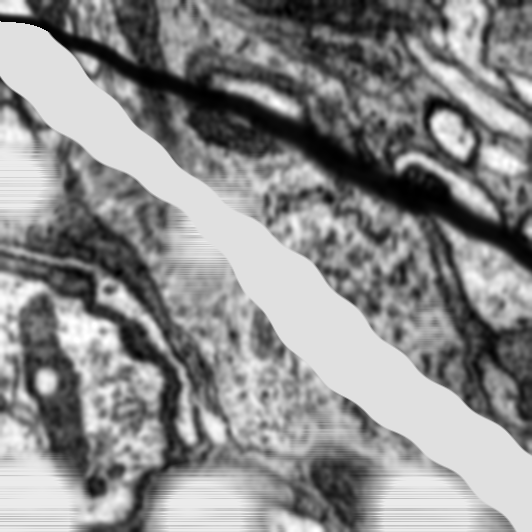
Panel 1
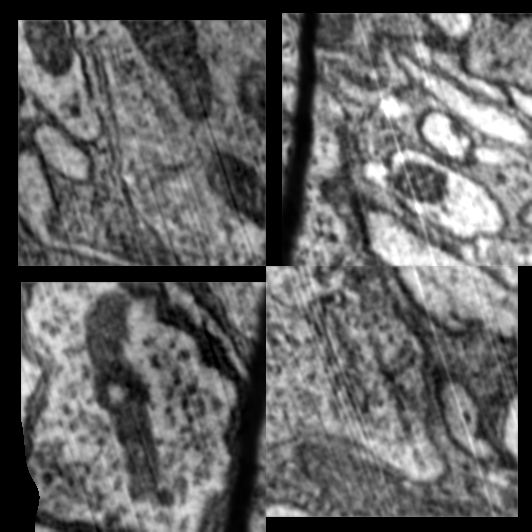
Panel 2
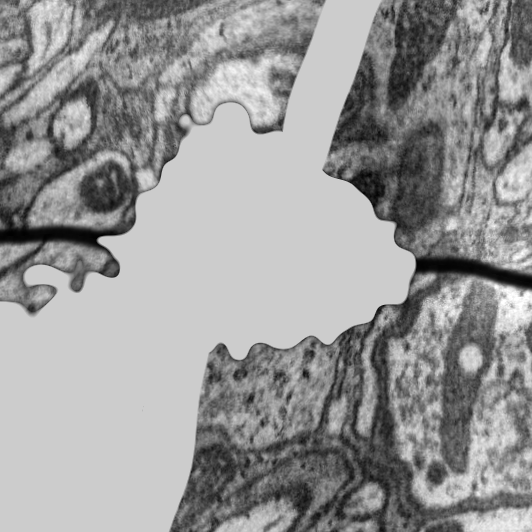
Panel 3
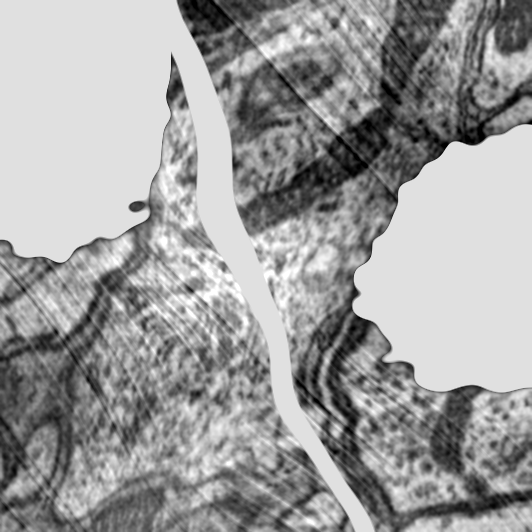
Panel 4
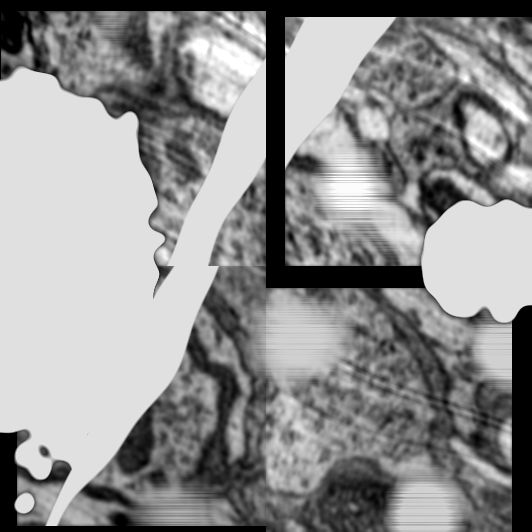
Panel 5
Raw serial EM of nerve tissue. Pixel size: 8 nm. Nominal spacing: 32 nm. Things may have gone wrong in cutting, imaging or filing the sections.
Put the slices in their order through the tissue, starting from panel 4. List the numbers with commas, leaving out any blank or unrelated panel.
4, 2, 1, 3, 5

